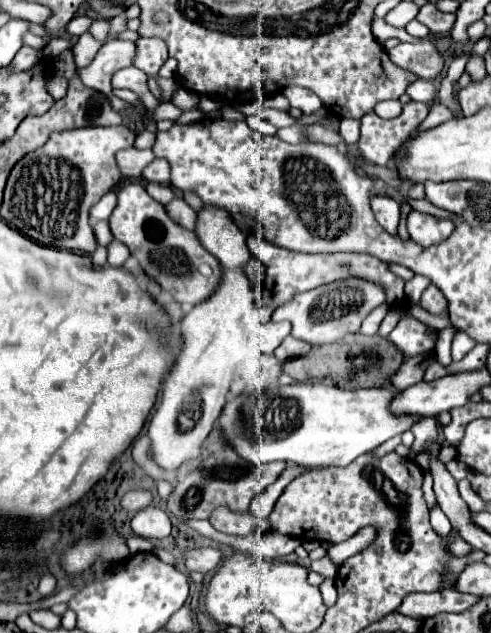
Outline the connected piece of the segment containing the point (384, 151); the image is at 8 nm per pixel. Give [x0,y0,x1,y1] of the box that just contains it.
[358,102,428,166]

